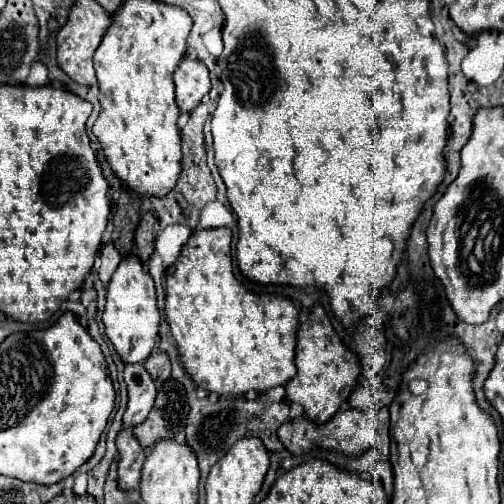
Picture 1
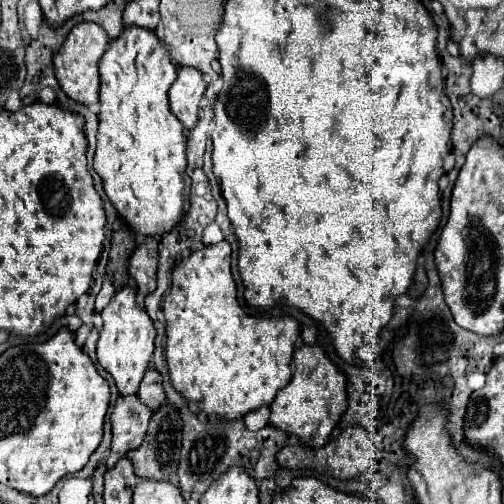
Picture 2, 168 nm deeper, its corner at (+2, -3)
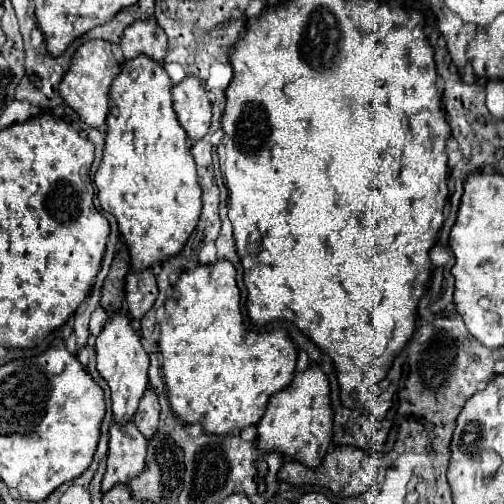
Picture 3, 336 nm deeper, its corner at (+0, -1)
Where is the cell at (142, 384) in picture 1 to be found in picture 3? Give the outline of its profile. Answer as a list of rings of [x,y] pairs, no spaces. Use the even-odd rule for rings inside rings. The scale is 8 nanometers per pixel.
[[[135,422],[111,424],[109,430],[109,454],[107,454],[107,472],[101,484],[101,490],[107,492],[119,482],[129,482],[131,476],[137,476],[145,466],[147,438],[137,430]]]

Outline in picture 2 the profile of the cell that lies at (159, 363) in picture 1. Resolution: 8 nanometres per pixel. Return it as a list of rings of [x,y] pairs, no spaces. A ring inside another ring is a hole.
[[[147,370],[139,392],[137,392],[139,400],[149,406],[153,412],[157,412],[157,408],[161,408],[165,404],[165,392],[161,386],[161,374],[157,370]]]

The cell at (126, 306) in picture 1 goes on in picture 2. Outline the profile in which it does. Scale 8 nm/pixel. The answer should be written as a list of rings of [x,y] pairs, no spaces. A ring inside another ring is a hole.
[[[135,288],[119,290],[107,308],[101,312],[103,330],[97,340],[97,362],[113,376],[117,390],[121,396],[137,394],[137,388],[149,370],[149,362],[153,356],[153,340],[155,340],[155,326],[153,320],[147,316],[143,308],[135,304]]]

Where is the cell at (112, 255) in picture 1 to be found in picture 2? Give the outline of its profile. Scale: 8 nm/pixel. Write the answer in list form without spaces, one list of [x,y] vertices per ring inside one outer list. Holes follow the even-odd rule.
[[[103,284],[101,292],[95,298],[95,312],[101,312],[109,304],[109,300],[113,298],[113,294],[115,294],[115,288],[111,284]]]

